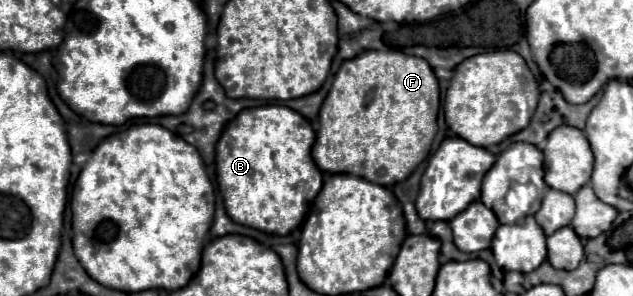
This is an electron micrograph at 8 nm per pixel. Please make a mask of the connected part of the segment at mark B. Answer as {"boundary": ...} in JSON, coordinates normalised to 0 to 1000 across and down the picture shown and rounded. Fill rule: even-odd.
{"boundary":[[[425,351],[425,358],[384,372],[355,432],[352,459],[343,480],[343,615],[355,669],[359,723],[378,757],[415,777],[422,791],[438,791],[438,797],[453,797],[472,757],[479,757],[488,723],[488,696],[504,655],[510,622],[507,615],[510,588],[491,541],[494,480],[498,480],[498,446],[491,419],[472,378],[453,358]]]}

